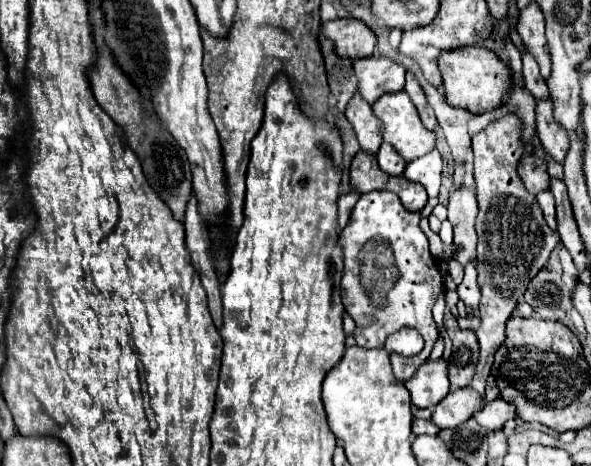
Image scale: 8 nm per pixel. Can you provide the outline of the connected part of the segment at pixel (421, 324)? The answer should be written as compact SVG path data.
M387 190L361 194L349 224L343 228L339 244L345 254L341 298L347 314L355 320L355 340L363 348L383 348L389 334L401 328L415 328L425 338L425 348L415 356L391 354L397 380L405 382L429 358L439 336L431 308L441 290L437 260L429 252L429 242L419 228L421 214L409 212L399 196Z

